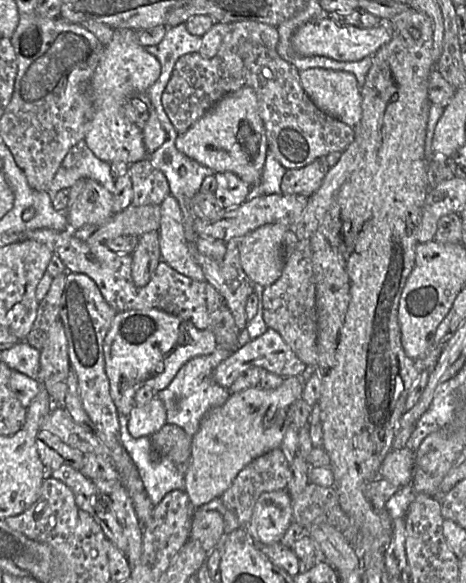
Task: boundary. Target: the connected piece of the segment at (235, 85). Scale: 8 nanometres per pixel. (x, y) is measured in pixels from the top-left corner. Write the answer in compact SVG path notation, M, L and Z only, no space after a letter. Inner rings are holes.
M256 21L230 23L229 32L213 58L205 59L199 53L190 53L177 60L161 102L178 135L184 134L223 96L246 85L244 64L238 52L240 43L245 40L276 49L279 43L278 27Z

